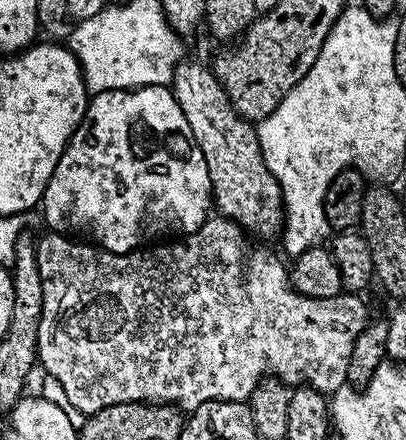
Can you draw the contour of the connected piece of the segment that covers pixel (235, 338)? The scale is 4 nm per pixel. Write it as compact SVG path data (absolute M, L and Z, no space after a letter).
M221 214L211 215L202 225L197 228L192 234L182 236L181 238L174 238L171 244L162 244L166 242L158 242L153 246L143 246L132 252L107 252L104 248L99 248L90 242L79 242L77 239L71 238L61 232L47 231L46 237L43 240L37 241L36 247L38 250L38 269L40 270L40 282L44 290L44 302L42 303L42 317L40 318L40 326L38 327L38 350L36 353L37 363L42 372L47 376L56 378L60 385L64 388L64 392L68 396L68 401L72 402L72 406L85 414L92 412L99 412L108 406L116 406L117 404L124 404L126 402L136 402L141 404L143 402L148 404L173 404L182 410L193 410L199 408L204 402L209 400L241 400L243 402L249 401L250 396L258 388L258 384L267 373L273 374L277 379L281 380L287 386L302 386L309 385L309 387L316 389L317 392L323 394L333 394L338 392L348 382L348 366L352 358L352 346L356 342L356 338L363 332L368 323L370 314L362 296L358 294L343 294L341 296L333 296L332 298L308 298L304 294L300 294L290 284L290 274L287 265L281 264L272 253L266 248L258 248L246 260L246 240L243 229L239 228L233 220L227 220Z

